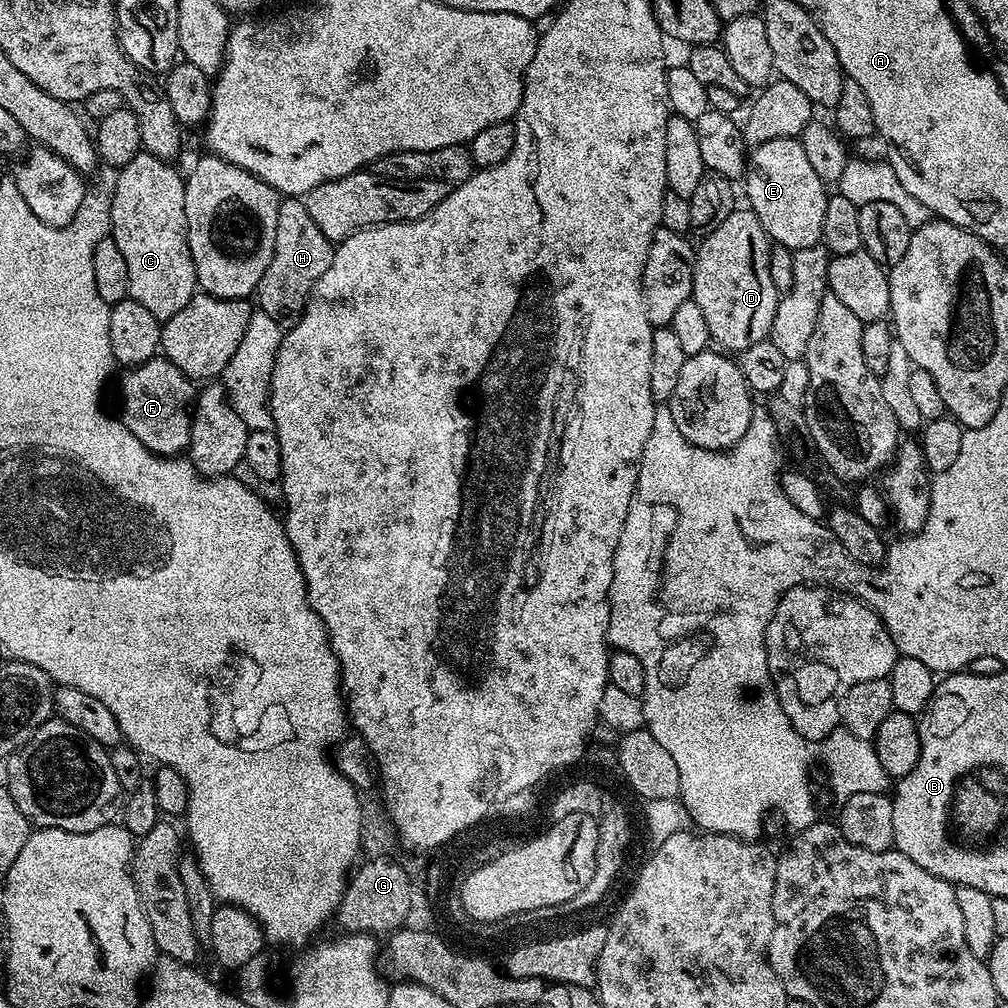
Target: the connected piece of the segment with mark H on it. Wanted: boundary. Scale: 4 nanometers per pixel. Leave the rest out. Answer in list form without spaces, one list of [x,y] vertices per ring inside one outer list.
[[[281,199],[278,206],[278,234],[274,238],[274,258],[270,258],[270,266],[266,266],[266,274],[262,274],[262,282],[258,282],[254,293],[259,311],[269,315],[283,330],[295,326],[304,317],[304,308],[308,305],[308,298],[318,278],[330,270],[335,253],[333,241],[328,240],[326,234],[318,230],[318,226],[314,226],[314,218],[310,218],[310,210],[306,210],[303,199]]]

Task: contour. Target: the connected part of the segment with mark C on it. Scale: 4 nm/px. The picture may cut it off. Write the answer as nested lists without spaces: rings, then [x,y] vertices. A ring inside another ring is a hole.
[[[141,151],[126,166],[116,172],[116,185],[112,188],[112,231],[110,239],[118,242],[118,251],[126,262],[126,270],[130,277],[128,294],[134,302],[142,302],[150,314],[161,322],[174,318],[186,302],[198,291],[196,271],[188,245],[186,230],[186,198],[184,197],[185,177],[179,176],[172,169],[173,165],[166,160],[160,160],[154,154]]]

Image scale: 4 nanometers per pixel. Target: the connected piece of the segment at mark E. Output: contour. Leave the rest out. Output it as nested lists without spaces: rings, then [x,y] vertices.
[[[770,138],[770,142],[755,145],[746,160],[743,184],[744,192],[748,195],[747,207],[758,218],[762,230],[768,235],[772,244],[781,244],[795,250],[821,243],[822,222],[826,222],[826,202],[830,192],[822,182],[822,178],[818,178],[818,174],[810,166],[799,139]]]

